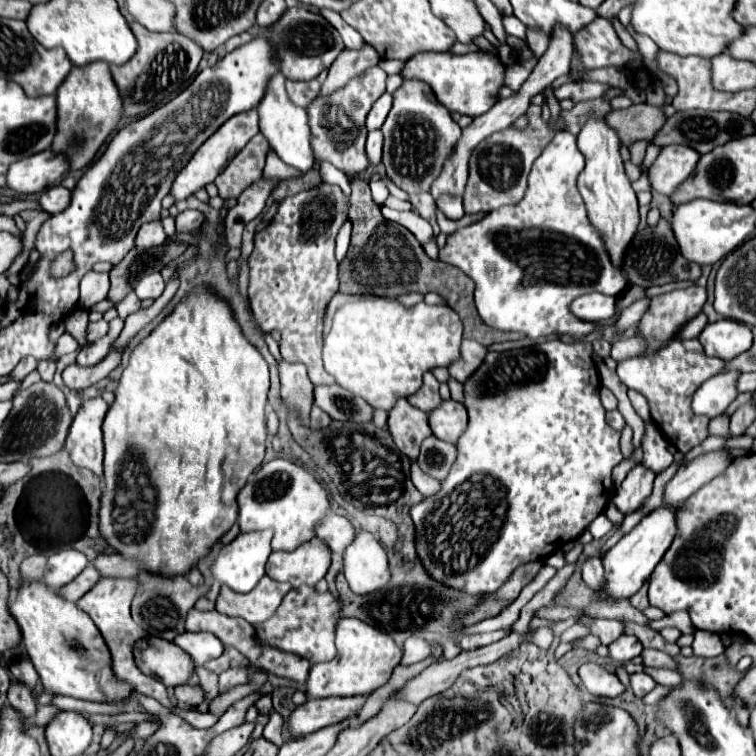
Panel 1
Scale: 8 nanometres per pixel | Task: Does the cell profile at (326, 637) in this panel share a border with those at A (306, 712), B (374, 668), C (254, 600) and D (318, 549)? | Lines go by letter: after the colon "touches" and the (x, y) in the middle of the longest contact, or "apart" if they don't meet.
A: apart
B: touches (335, 645)
C: touches (276, 609)
D: touches (303, 585)

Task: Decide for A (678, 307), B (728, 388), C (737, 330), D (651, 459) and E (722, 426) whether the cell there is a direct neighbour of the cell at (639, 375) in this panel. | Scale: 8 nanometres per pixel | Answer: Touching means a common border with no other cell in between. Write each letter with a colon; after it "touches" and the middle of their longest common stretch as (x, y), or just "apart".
A: touches (660, 347)
B: touches (694, 393)
C: touches (706, 353)
D: touches (662, 434)
E: touches (707, 427)

